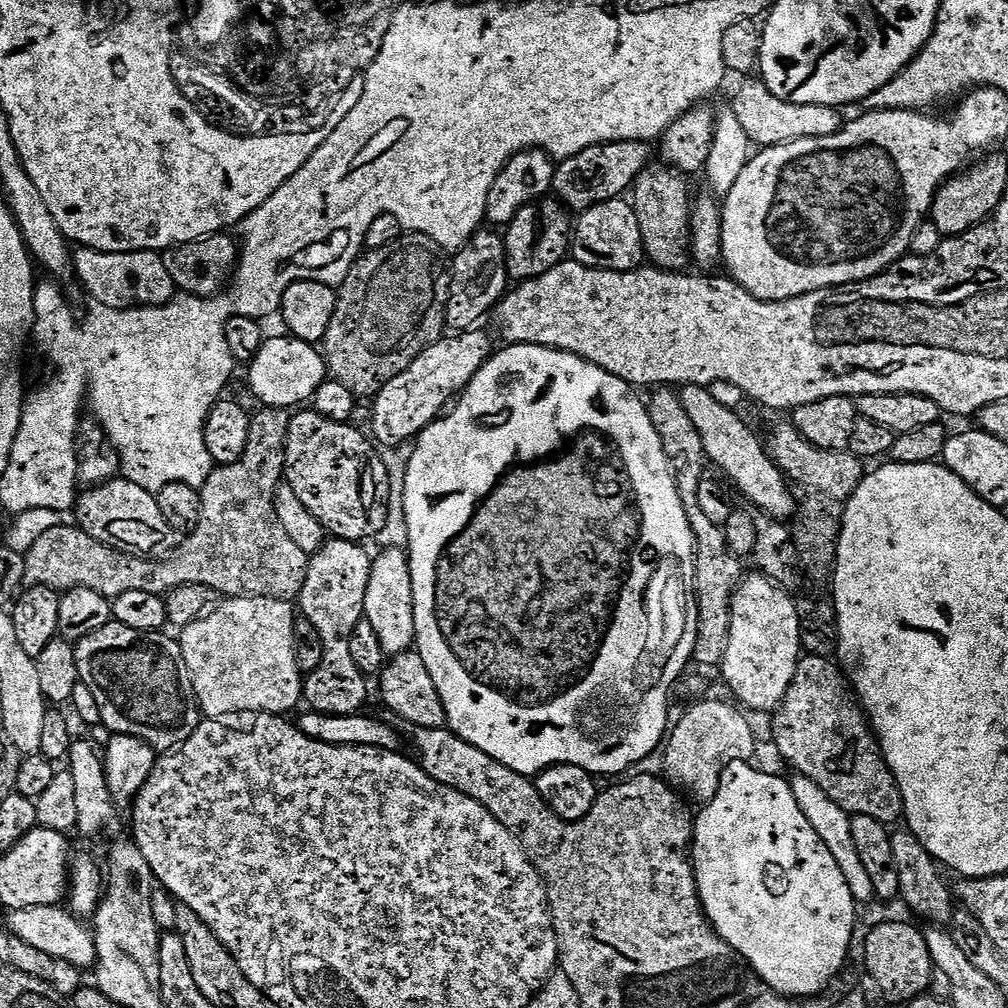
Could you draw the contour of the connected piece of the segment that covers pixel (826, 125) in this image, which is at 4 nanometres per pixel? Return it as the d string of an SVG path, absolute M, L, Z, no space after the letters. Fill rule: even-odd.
M756 78L745 79L741 84L744 85L737 90L730 105L753 145L773 148L776 144L789 144L795 140L826 138L839 132L842 127L842 112L839 108L787 104L785 100L774 98L768 87Z

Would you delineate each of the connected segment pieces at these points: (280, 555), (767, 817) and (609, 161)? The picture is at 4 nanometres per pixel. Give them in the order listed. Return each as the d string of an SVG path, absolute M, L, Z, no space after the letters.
M265 407L252 416L250 438L246 442L246 450L240 460L227 466L213 467L210 478L206 478L200 494L200 521L192 529L188 540L180 548L176 560L168 560L164 568L160 564L151 564L151 559L141 559L122 548L111 548L94 538L90 538L79 527L67 528L61 522L54 530L46 530L24 557L24 583L28 586L55 588L63 594L69 588L89 588L98 594L115 598L122 594L130 594L130 590L153 592L156 596L164 596L166 589L179 588L182 584L201 584L210 586L221 597L264 596L268 600L295 601L300 595L302 586L308 577L309 557L290 538L278 534L276 511L272 499L276 488L284 480L284 437L288 434L289 413L284 410Z
M734 761L729 765L721 774L721 782L714 798L699 809L700 813L695 813L690 855L700 905L704 907L704 915L712 923L712 928L743 963L745 960L752 967L753 974L765 984L765 989L781 998L816 998L835 982L836 975L843 970L844 963L848 960L848 947L852 944L852 931L856 928L858 905L850 894L850 888L846 886L846 878L842 878L842 872L838 870L838 862L834 862L824 843L814 834L806 814L802 814L792 793L791 783L780 776L771 776L768 772L759 772L752 767L751 763L742 761Z
M627 140L616 146L588 148L577 156L559 161L552 179L551 191L555 199L569 213L581 214L607 200L619 200L624 191L635 185L637 178L649 167L648 159L654 156L651 143L643 140Z

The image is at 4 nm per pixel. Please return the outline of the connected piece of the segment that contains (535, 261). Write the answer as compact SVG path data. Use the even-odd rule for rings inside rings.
M552 198L545 204L539 204L528 204L506 225L505 232L508 233L503 233L502 239L504 266L509 281L536 280L542 274L554 270L554 266L564 263L569 255L570 237L574 232L574 224L569 213Z

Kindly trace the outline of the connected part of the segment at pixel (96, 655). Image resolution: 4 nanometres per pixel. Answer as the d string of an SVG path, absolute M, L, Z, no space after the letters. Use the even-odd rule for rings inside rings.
M113 622L102 626L102 630L75 641L74 647L80 683L88 687L97 700L103 727L108 727L109 733L112 734L136 736L140 740L147 740L157 750L168 750L179 745L186 732L184 692L180 689L182 668L173 649L171 652L162 641L156 639L160 638L153 638L151 635L130 630L126 626Z

